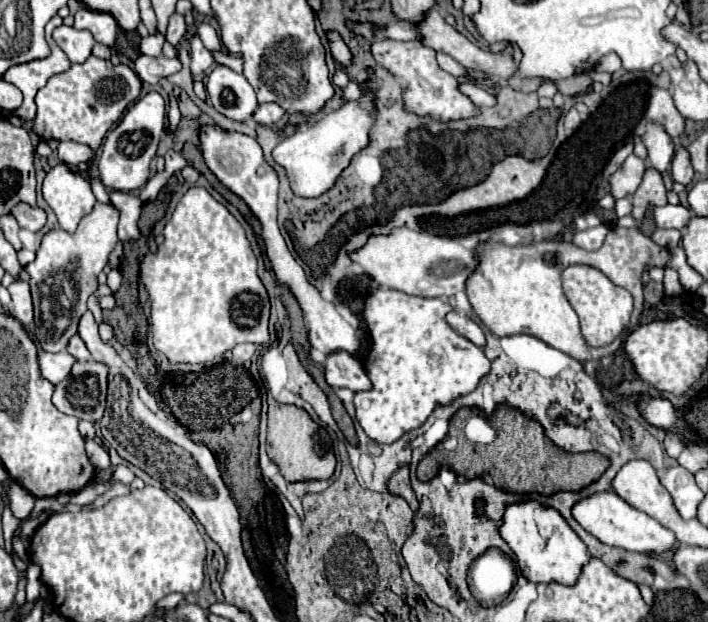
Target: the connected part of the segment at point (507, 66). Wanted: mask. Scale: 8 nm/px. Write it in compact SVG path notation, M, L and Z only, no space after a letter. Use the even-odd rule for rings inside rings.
M435 7L425 13L423 21L415 23L415 31L421 35L421 43L423 43L425 47L431 47L431 49L435 49L435 51L443 51L443 53L451 55L457 63L461 63L463 67L467 67L467 69L471 69L471 71L483 71L483 73L487 73L487 75L499 75L499 77L511 77L511 75L515 73L515 65L513 65L513 61L511 61L511 47L507 47L505 53L501 53L501 55L493 55L491 51L479 49L479 47L473 45L465 35L461 35L455 27L447 25L447 23L443 21L441 13L439 13Z

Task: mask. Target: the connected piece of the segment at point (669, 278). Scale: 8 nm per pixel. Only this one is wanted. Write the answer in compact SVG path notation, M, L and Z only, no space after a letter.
M667 269L665 271L665 281L663 281L663 285L665 285L665 295L679 295L683 289L681 289L681 285L677 283L677 279L675 279L675 271L671 271L671 269Z

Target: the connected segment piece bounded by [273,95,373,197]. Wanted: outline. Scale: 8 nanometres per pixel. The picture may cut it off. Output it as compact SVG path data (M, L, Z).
M363 97L371 103L371 111L361 107L361 101L347 101L339 111L325 115L309 129L301 129L285 137L275 149L273 159L285 167L291 189L299 197L319 197L333 187L337 175L349 165L349 159L367 143L369 127L373 125L373 97Z

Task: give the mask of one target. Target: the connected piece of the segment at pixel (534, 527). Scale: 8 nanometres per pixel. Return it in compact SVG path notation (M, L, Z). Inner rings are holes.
M537 499L507 505L499 525L499 533L517 555L517 565L529 581L557 581L563 585L573 585L581 573L581 567L589 561L589 551L585 543L567 525L561 513L549 505L543 505Z

